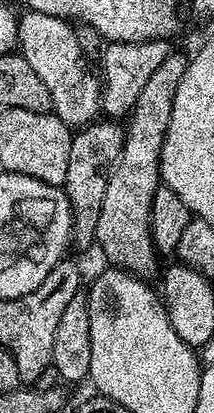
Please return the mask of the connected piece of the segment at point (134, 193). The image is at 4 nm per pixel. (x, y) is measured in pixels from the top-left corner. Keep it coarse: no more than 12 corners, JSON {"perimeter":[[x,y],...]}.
{"perimeter":[[171,52],[139,91],[109,173],[96,245],[110,267],[158,273],[149,227],[175,92]]}

